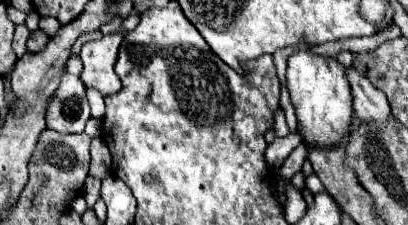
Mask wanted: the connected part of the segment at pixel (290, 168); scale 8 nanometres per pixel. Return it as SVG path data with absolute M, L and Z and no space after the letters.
M304 143L299 144L285 160L278 170L278 175L290 180L293 175L301 171L304 161L307 159L307 148Z

